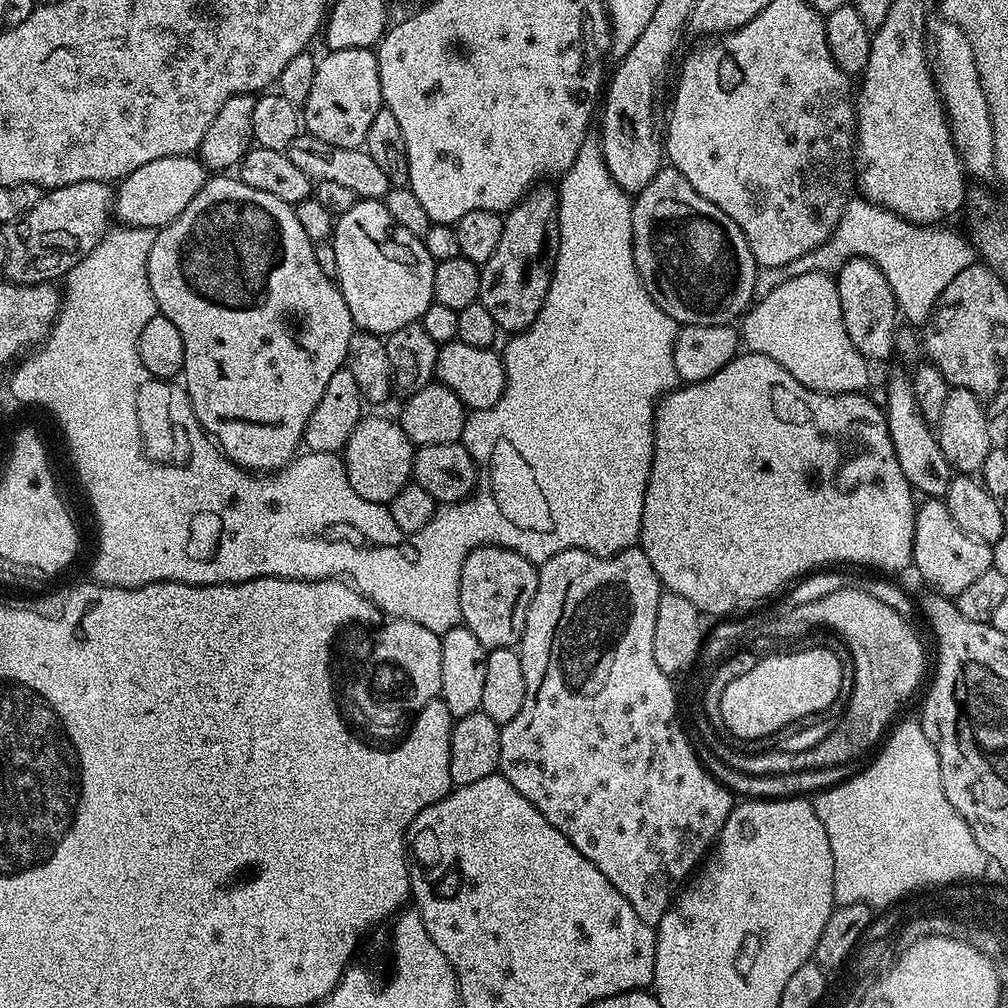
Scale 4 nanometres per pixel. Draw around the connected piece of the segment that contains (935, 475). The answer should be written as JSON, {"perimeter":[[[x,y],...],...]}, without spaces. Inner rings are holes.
{"perimeter":[[[907,375],[896,376],[889,382],[886,415],[890,438],[894,442],[895,453],[898,454],[898,464],[902,466],[902,472],[912,483],[913,489],[924,498],[944,497],[950,490],[954,470],[946,462],[946,454],[942,454],[933,425],[920,413],[920,407],[914,398],[912,381]]]}

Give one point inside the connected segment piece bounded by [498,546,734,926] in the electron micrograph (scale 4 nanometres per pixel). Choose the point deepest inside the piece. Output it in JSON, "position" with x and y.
{"position":[597,748]}

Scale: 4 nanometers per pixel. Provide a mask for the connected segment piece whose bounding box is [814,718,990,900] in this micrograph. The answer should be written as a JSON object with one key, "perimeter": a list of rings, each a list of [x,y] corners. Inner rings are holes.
{"perimeter":[[[916,718],[902,720],[891,729],[890,735],[883,741],[884,749],[882,744],[875,753],[876,761],[865,772],[860,772],[857,776],[856,773],[849,775],[848,779],[840,781],[833,788],[815,793],[814,807],[822,826],[826,826],[826,838],[830,838],[830,850],[834,858],[836,900],[842,892],[850,892],[858,882],[864,880],[888,880],[888,884],[894,880],[912,884],[918,889],[926,886],[929,881],[947,884],[962,876],[966,876],[970,882],[976,882],[990,868],[988,855],[982,846],[978,846],[978,842],[974,842],[970,826],[966,826],[954,806],[950,806],[942,790],[938,754],[930,738],[926,738],[924,727]]]}

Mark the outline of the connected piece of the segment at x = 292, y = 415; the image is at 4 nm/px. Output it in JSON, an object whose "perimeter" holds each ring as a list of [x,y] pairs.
{"perimeter":[[[232,174],[213,175],[194,194],[190,206],[178,214],[165,228],[157,231],[154,246],[148,251],[148,277],[150,290],[156,299],[159,315],[170,318],[174,326],[178,326],[178,334],[182,334],[184,347],[184,371],[182,387],[192,403],[194,414],[201,428],[218,445],[221,452],[240,468],[257,474],[271,474],[277,468],[294,459],[301,451],[306,422],[310,422],[310,414],[314,414],[314,406],[322,402],[322,394],[326,394],[326,386],[330,386],[330,378],[340,368],[345,367],[347,348],[354,331],[350,318],[350,306],[346,306],[346,298],[342,298],[340,289],[333,277],[322,274],[322,266],[318,266],[314,242],[306,238],[306,230],[298,223],[295,207],[282,198],[274,198],[274,194],[266,194],[266,190],[254,190],[254,186],[246,186]]]}

